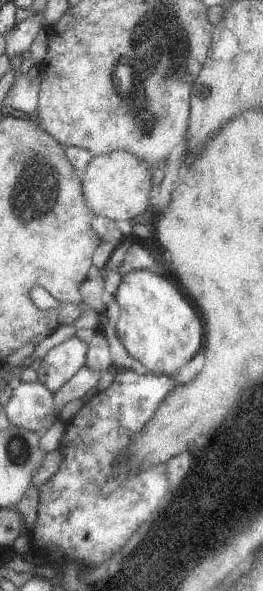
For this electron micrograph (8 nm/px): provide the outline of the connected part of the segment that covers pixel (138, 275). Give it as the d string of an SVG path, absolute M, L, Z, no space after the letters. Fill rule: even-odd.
M134 269L121 275L120 282L113 294L118 305L118 319L116 319L116 333L123 349L140 366L141 371L152 374L174 375L178 369L188 363L202 347L202 323L192 301L184 297L184 293L176 287L176 283L167 279L160 271L152 272L144 269Z

